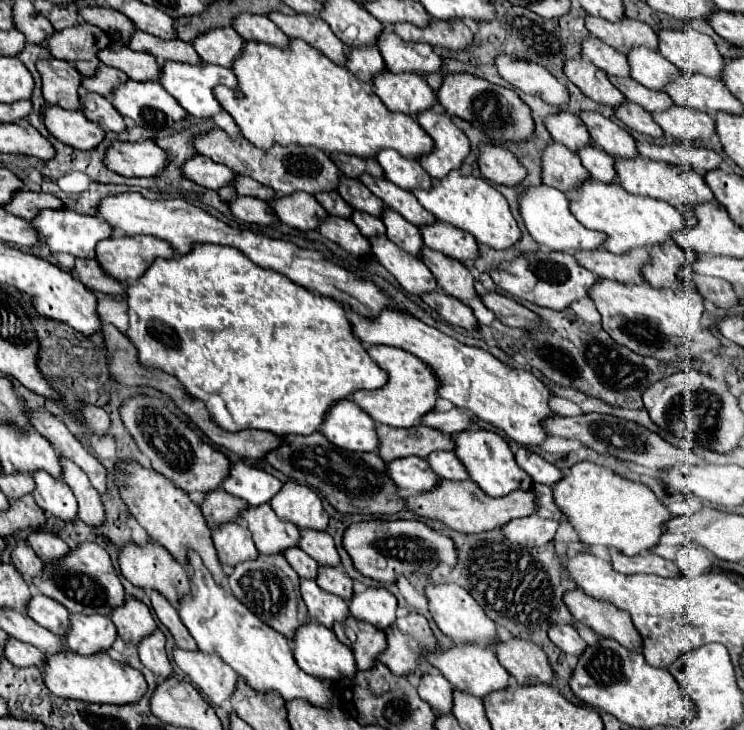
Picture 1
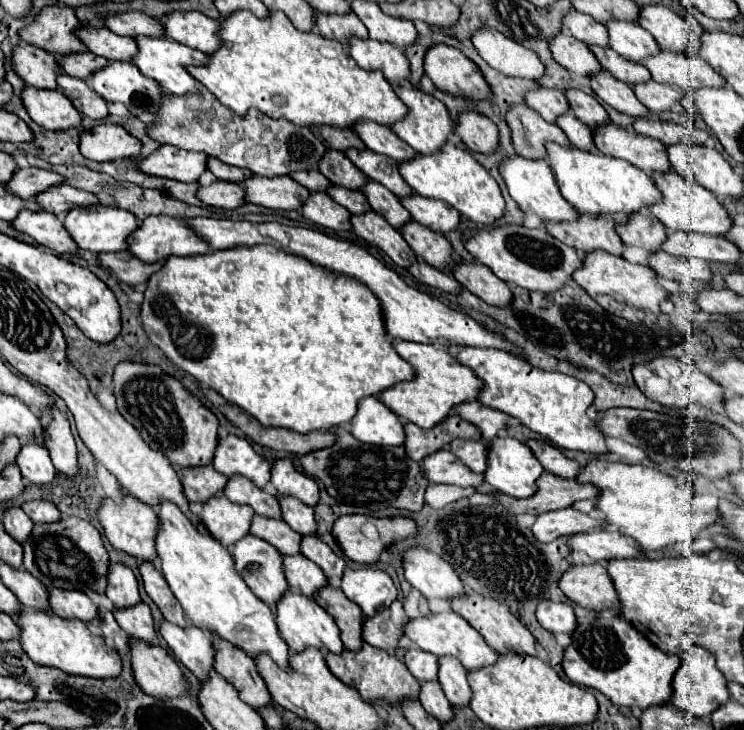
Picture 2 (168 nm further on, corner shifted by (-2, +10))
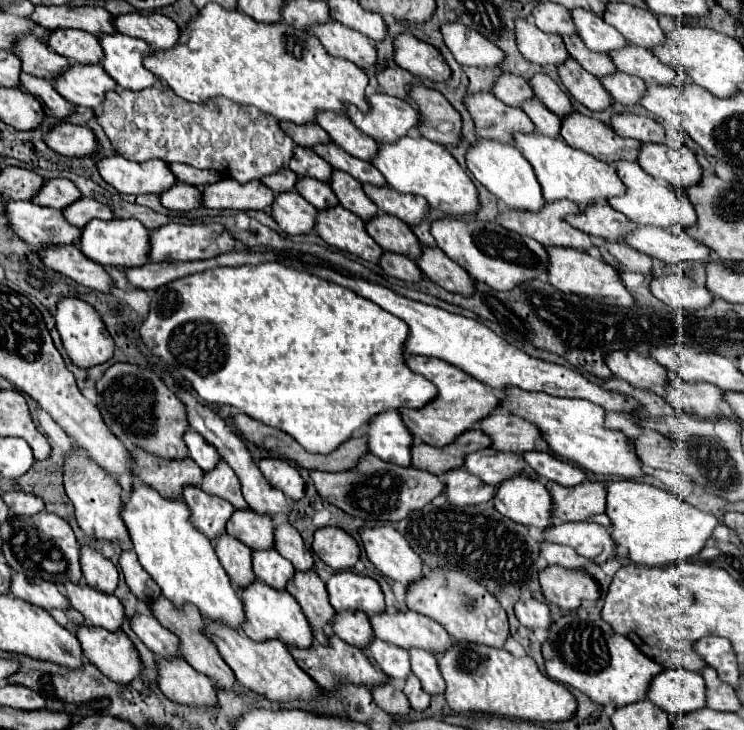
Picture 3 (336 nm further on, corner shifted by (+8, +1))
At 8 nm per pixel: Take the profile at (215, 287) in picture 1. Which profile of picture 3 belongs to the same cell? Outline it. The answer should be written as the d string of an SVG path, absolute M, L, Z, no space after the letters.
M266 262L266 264L256 264L256 266L246 264L246 266L238 266L238 268L218 266L218 268L212 268L206 272L190 274L186 278L178 278L166 286L160 286L158 290L154 290L154 294L156 294L156 300L152 302L154 306L140 326L140 338L142 338L144 346L156 358L166 362L172 370L176 370L204 402L234 406L234 408L242 410L246 416L266 424L266 426L284 430L286 434L296 438L296 442L302 448L306 448L308 452L328 454L330 450L334 450L334 446L340 446L342 442L346 442L346 438L352 438L360 428L364 428L372 416L376 416L384 410L392 410L392 408L394 410L396 408L420 408L426 402L430 402L436 394L434 384L430 384L426 378L420 378L420 374L414 374L404 364L402 344L408 336L406 322L402 322L400 318L382 310L378 304L358 296L356 292L346 290L344 286L338 286L338 284L328 282L324 278L312 276L306 270L286 268L286 266L276 264L276 262Z

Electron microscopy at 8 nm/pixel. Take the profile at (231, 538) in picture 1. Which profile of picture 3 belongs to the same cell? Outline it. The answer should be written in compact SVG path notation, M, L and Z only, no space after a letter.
M184 488L184 502L190 508L190 522L210 540L226 534L226 524L234 514L234 506L226 500L214 498L200 488Z

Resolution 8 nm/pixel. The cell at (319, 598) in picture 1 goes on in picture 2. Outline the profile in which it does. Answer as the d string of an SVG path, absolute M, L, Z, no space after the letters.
M300 553L284 555L282 565L284 565L288 587L296 593L312 597L326 583L324 573L320 573L320 569L316 569L316 565L312 565L312 561L308 561Z

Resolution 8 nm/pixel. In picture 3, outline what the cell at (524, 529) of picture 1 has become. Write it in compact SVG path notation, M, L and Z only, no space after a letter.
M562 522L544 528L544 540L572 546L580 556L604 564L614 550L610 532L594 522Z

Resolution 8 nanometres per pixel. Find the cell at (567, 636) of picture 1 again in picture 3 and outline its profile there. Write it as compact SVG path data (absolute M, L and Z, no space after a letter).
M526 598L518 602L518 606L514 606L514 612L518 620L530 630L538 630L538 628L548 630L552 626L552 616L550 616L548 606L534 598Z

